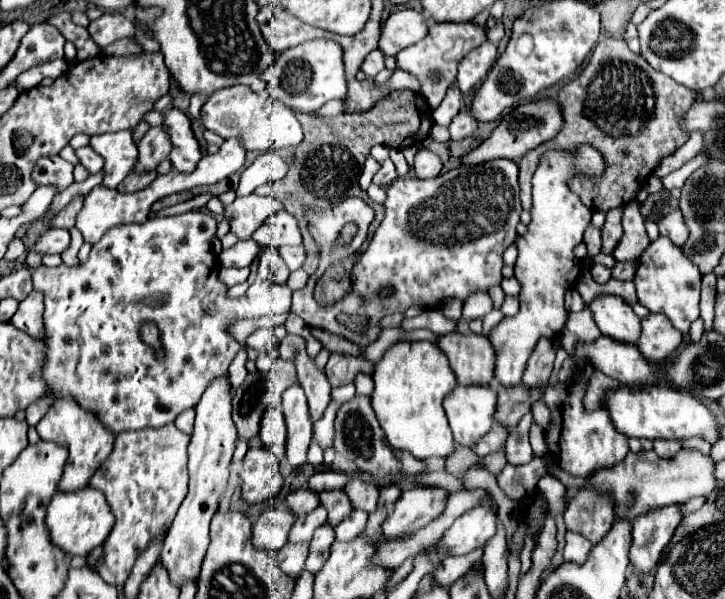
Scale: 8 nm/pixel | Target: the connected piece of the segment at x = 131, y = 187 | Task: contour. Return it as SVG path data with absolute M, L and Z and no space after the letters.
M150 172L150 174L130 174L130 176L124 178L124 182L118 184L118 190L124 192L124 194L138 192L138 190L146 188L154 178L156 178L156 172Z

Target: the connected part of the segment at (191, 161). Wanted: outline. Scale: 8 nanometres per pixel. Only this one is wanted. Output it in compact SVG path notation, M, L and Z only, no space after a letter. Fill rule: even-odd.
M168 108L162 112L164 114L164 124L166 132L172 142L172 152L170 152L170 162L178 172L192 172L202 158L200 146L192 134L190 128L190 118L180 112L178 108Z

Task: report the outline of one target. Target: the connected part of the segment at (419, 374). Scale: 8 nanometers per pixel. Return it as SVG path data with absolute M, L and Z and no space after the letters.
M396 342L386 350L374 372L372 406L386 432L388 442L396 450L406 450L418 460L430 456L446 458L454 452L454 438L448 426L442 400L456 388L456 376L446 354L432 342Z

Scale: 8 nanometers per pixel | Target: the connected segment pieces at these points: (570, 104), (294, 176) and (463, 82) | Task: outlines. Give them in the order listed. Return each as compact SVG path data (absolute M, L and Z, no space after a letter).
M608 38L594 48L584 70L560 88L556 100L564 118L562 130L556 138L530 150L518 164L522 208L530 210L532 206L530 180L544 152L590 144L606 154L606 172L600 178L586 178L586 186L576 188L576 194L592 210L608 212L610 208L632 202L658 162L664 156L674 154L688 140L678 126L678 118L696 100L696 92L674 82L666 74L652 70L640 54L630 52L624 40Z
M400 90L396 94L390 94L386 102L378 102L374 110L362 114L340 114L334 118L318 118L312 114L296 112L296 118L300 120L304 130L304 140L298 146L280 152L288 164L288 174L278 182L258 186L254 192L260 196L272 196L280 200L286 212L290 212L298 220L306 248L304 270L308 274L316 272L318 250L314 246L314 240L310 238L310 232L306 230L306 218L302 218L302 206L326 208L342 202L342 198L348 196L368 200L366 192L358 186L358 178L362 174L364 160L368 158L370 148L374 144L384 144L388 148L402 148L404 140L410 146L420 144L430 134L432 128L432 116L426 110L430 110L430 106L420 94L412 90Z
M482 42L474 48L458 66L458 88L462 94L474 90L488 74L492 64L498 58L498 50L492 42Z

